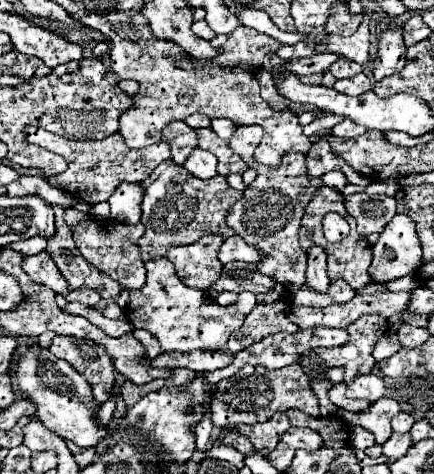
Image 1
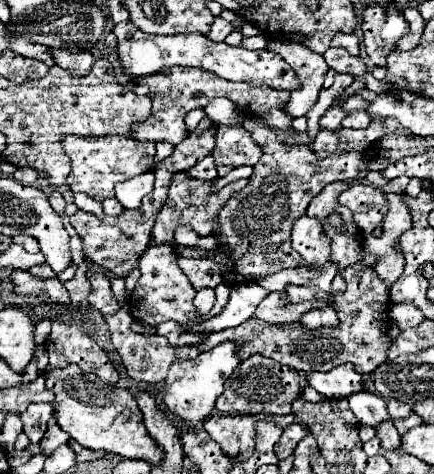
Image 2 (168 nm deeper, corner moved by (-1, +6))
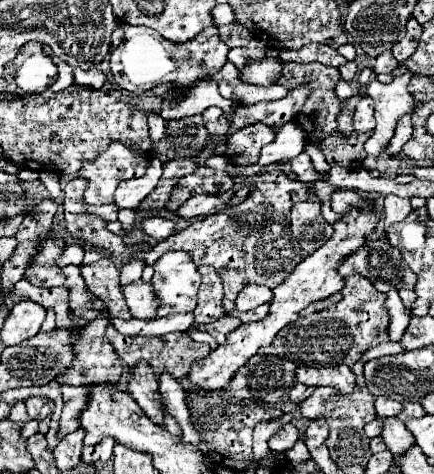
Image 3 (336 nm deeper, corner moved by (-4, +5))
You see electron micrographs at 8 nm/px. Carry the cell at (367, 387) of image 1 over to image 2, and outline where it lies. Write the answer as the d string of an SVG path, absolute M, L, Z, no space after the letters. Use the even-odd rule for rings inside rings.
M351 363L339 365L327 373L311 371L305 375L305 379L327 399L341 399L363 389L363 377L353 369Z

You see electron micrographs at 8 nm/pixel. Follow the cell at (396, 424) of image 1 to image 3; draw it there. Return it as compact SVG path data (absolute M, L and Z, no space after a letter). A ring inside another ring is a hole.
M386 396L376 398L376 412L378 416L398 416L402 412L402 402L390 400Z

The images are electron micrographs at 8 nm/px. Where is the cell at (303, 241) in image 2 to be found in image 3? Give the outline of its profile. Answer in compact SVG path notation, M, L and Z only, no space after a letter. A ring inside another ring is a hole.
M298 202L292 208L292 222L290 222L292 234L300 242L302 250L312 254L316 248L320 248L326 240L330 240L330 234L334 232L332 224L328 224L320 214L320 202Z

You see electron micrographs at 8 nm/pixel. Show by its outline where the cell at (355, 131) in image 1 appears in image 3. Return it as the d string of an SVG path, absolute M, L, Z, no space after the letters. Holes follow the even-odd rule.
M364 96L358 104L358 108L354 110L354 130L356 132L370 132L374 130L376 120L374 120L374 112L372 112L372 100L368 96Z

